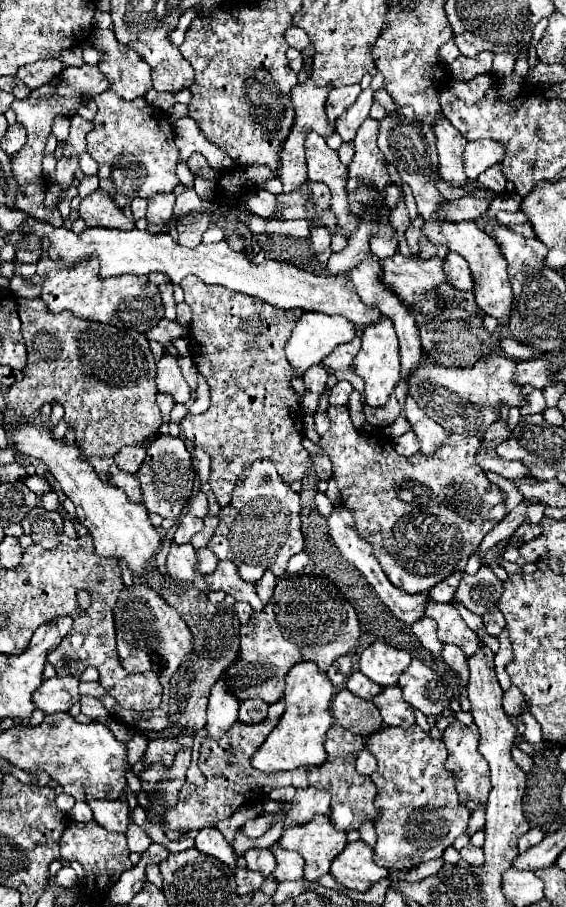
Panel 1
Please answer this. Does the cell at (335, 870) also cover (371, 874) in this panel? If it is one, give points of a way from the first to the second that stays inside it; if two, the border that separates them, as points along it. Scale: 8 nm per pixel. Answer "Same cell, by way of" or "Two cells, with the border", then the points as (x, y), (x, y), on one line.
Same cell, by way of (353, 874)

